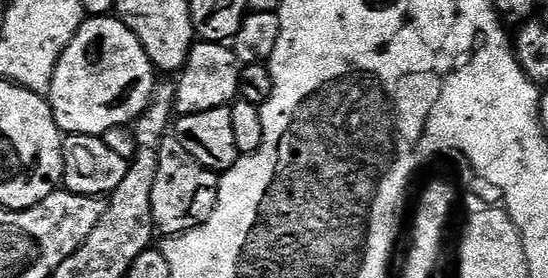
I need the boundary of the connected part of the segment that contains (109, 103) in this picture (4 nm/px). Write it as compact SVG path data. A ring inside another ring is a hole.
M92 16L62 52L46 97L65 135L102 136L110 128L135 123L150 104L157 81L157 71L130 27L116 16Z

